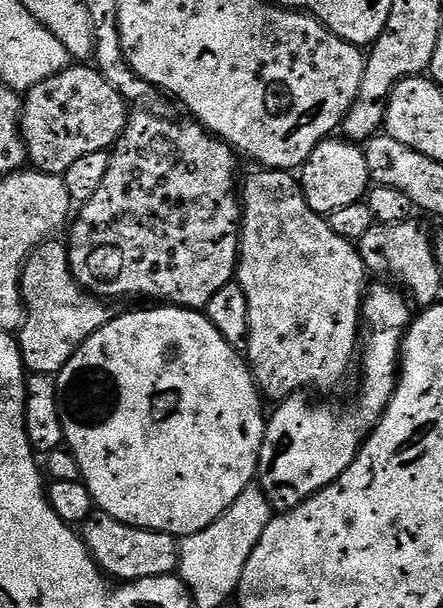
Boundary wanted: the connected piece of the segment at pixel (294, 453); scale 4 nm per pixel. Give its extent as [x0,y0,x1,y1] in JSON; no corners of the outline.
[258,284,414,513]

